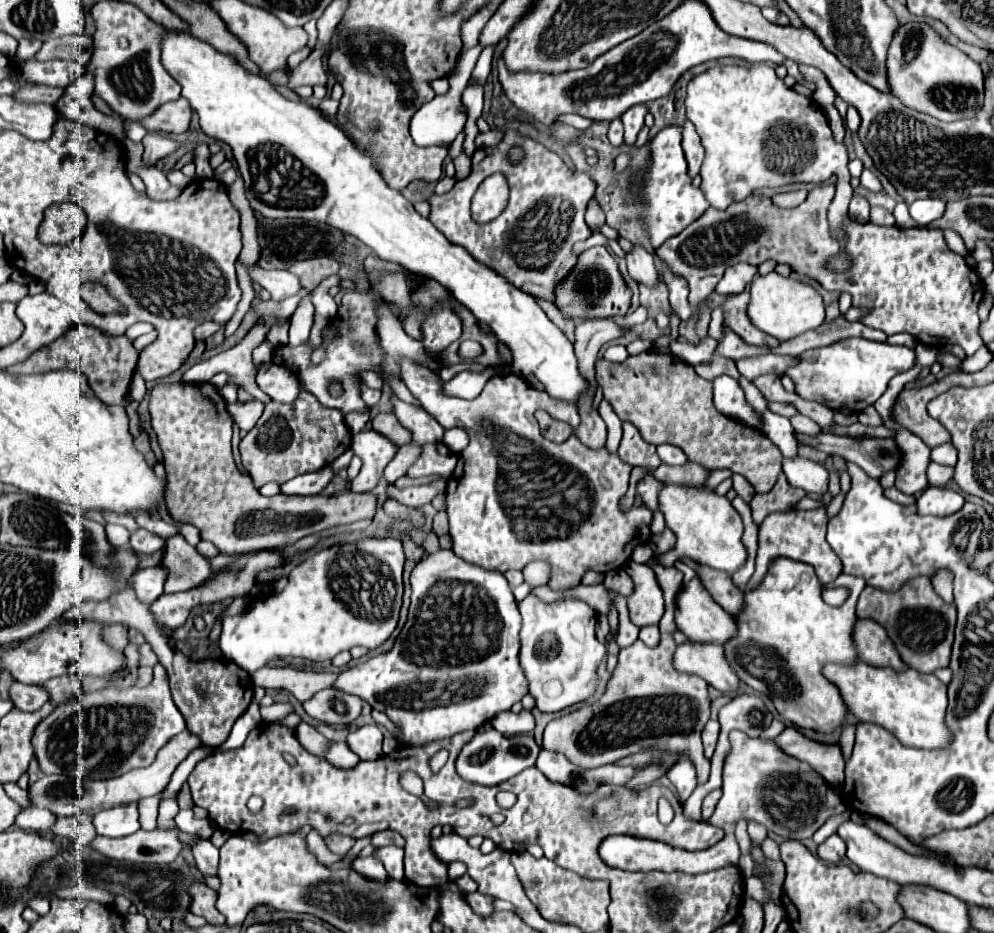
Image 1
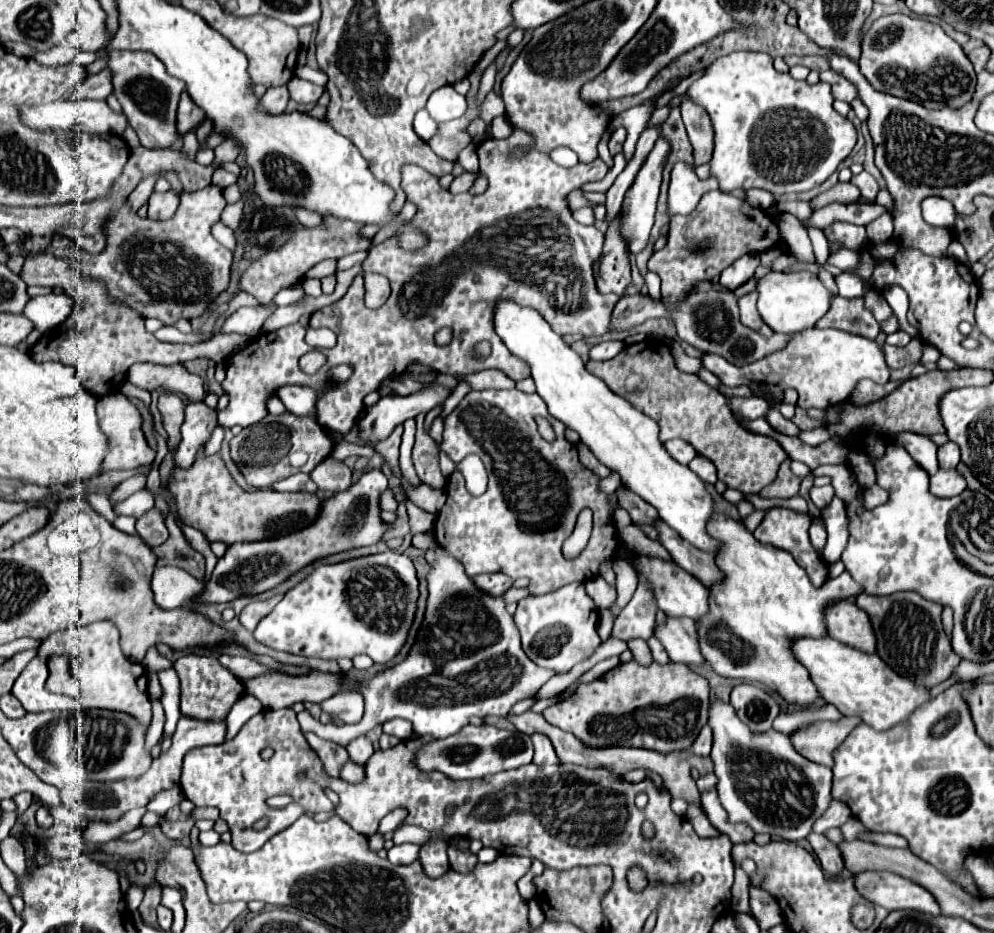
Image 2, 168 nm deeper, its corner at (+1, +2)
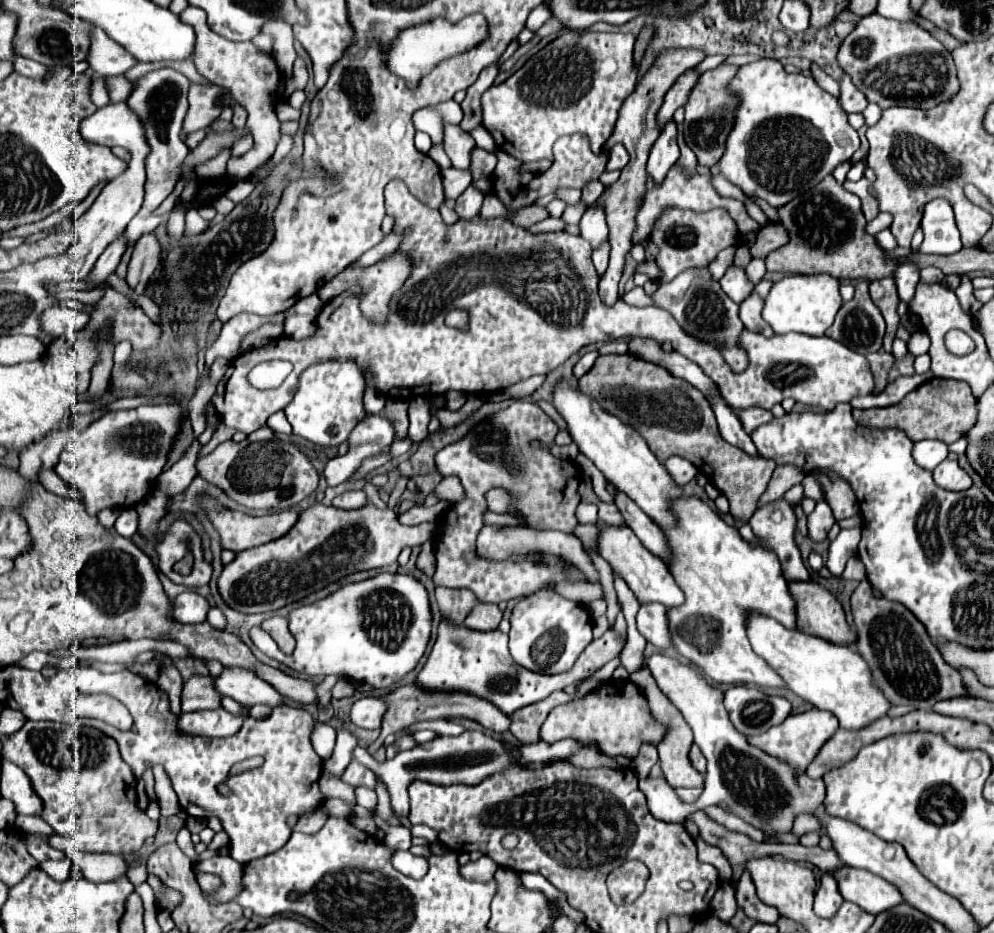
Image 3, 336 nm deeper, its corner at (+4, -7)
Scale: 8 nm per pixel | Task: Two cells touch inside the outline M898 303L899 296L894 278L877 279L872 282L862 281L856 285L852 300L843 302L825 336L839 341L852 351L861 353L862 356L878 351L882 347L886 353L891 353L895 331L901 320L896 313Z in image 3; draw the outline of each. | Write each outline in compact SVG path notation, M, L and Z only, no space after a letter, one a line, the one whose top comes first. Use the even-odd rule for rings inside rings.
M883 278L869 282L869 292L874 305L878 307L886 322L887 328L885 337L883 337L883 348L886 353L891 353L895 331L901 320L896 313L899 296L894 278Z
M869 280L858 283L855 287L855 294L851 301L843 302L835 316L834 323L828 327L825 336L839 341L845 347L849 347L856 353L866 356L883 347L883 337L885 337L886 322L878 307L874 305L869 292Z

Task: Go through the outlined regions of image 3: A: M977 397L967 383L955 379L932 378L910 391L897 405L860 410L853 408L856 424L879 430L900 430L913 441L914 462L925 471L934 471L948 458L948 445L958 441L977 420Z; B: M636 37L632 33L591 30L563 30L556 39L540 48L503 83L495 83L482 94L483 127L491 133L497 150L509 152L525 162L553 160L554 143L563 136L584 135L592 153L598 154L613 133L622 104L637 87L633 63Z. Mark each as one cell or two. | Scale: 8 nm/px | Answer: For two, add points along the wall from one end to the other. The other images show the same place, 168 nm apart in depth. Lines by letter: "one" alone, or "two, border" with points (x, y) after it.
A: two, border (913, 442), (923, 439), (936, 439), (947, 445)
B: one

